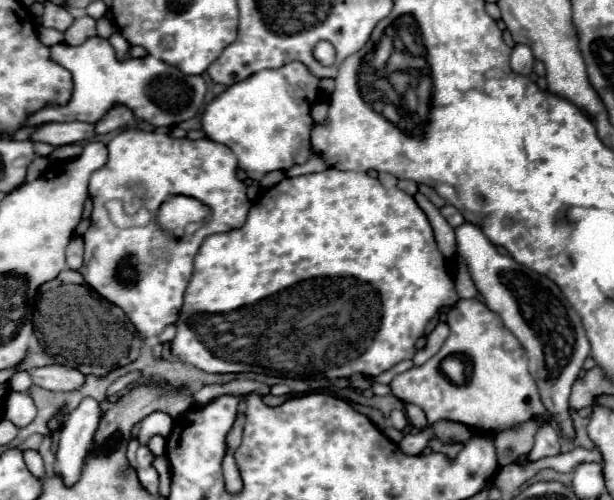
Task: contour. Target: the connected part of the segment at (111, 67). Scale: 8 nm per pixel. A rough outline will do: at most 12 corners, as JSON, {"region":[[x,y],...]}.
{"region":[[108,39],[56,44],[64,106],[26,122],[96,124],[126,104],[154,128],[204,108],[206,82],[156,56],[116,60]]}

